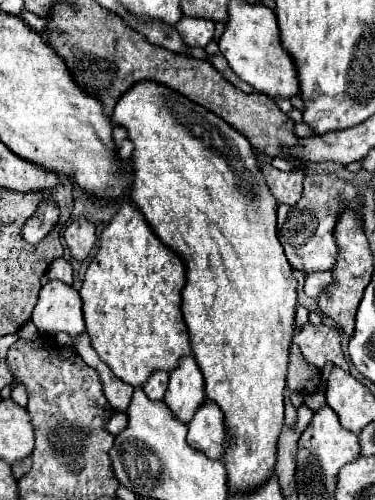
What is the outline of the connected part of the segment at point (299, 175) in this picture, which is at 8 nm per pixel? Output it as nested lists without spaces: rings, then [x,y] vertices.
[[[263,164],[263,176],[271,190],[271,194],[277,198],[277,202],[283,204],[295,204],[301,198],[301,184],[303,184],[303,172],[281,172],[273,168],[271,164]]]

